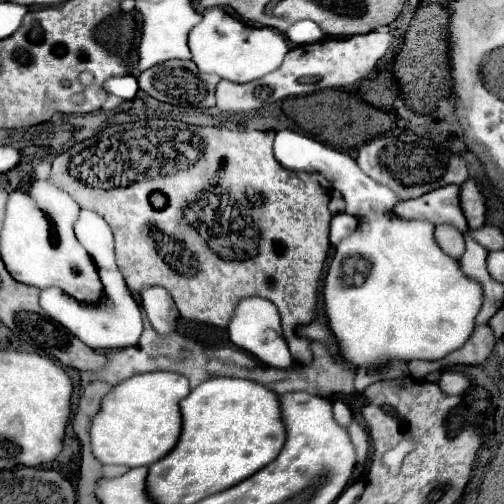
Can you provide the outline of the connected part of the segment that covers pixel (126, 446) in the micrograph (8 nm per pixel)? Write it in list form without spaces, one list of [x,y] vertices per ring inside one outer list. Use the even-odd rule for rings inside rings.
[[[176,372],[136,374],[116,384],[100,404],[90,426],[92,454],[100,464],[122,464],[128,468],[148,466],[166,456],[178,442],[182,416],[178,402],[190,394],[186,376]]]

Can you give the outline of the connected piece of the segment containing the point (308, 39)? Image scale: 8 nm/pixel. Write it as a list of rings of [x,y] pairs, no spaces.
[[[298,20],[296,24],[292,24],[286,30],[286,36],[294,44],[314,44],[314,42],[326,38],[322,28],[312,20]]]

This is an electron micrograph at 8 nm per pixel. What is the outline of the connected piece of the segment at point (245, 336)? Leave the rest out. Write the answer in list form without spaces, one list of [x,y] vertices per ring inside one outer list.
[[[246,298],[242,300],[236,310],[234,310],[234,316],[230,320],[230,326],[228,326],[228,336],[230,340],[254,354],[260,362],[264,362],[266,366],[272,366],[272,368],[292,368],[294,366],[294,360],[290,356],[290,350],[282,338],[282,330],[280,330],[280,316],[278,316],[278,310],[274,308],[272,302],[268,302],[266,298]]]

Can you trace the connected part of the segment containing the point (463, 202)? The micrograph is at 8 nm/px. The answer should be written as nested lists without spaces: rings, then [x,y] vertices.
[[[466,180],[460,186],[460,208],[466,216],[466,222],[470,230],[476,230],[484,224],[484,212],[486,212],[486,200],[474,180]]]

